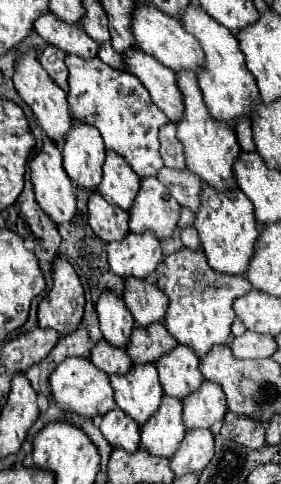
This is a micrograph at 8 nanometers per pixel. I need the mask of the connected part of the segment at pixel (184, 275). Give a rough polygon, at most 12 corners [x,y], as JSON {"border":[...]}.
{"border":[[187,247],[157,269],[167,331],[205,357],[229,345],[245,277]]}

